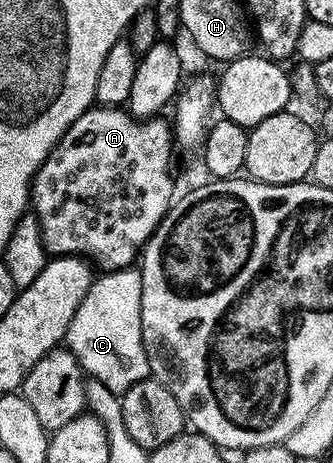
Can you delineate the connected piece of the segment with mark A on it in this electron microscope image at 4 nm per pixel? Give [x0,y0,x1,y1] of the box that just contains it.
[30,105,174,272]

